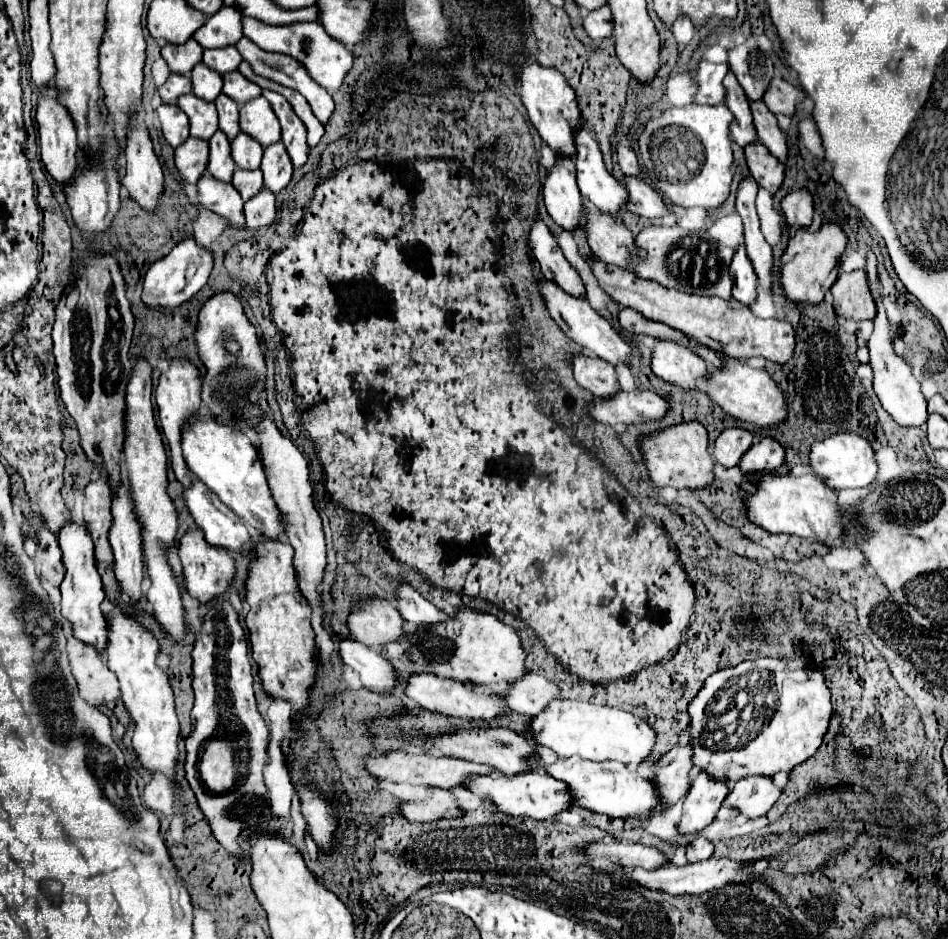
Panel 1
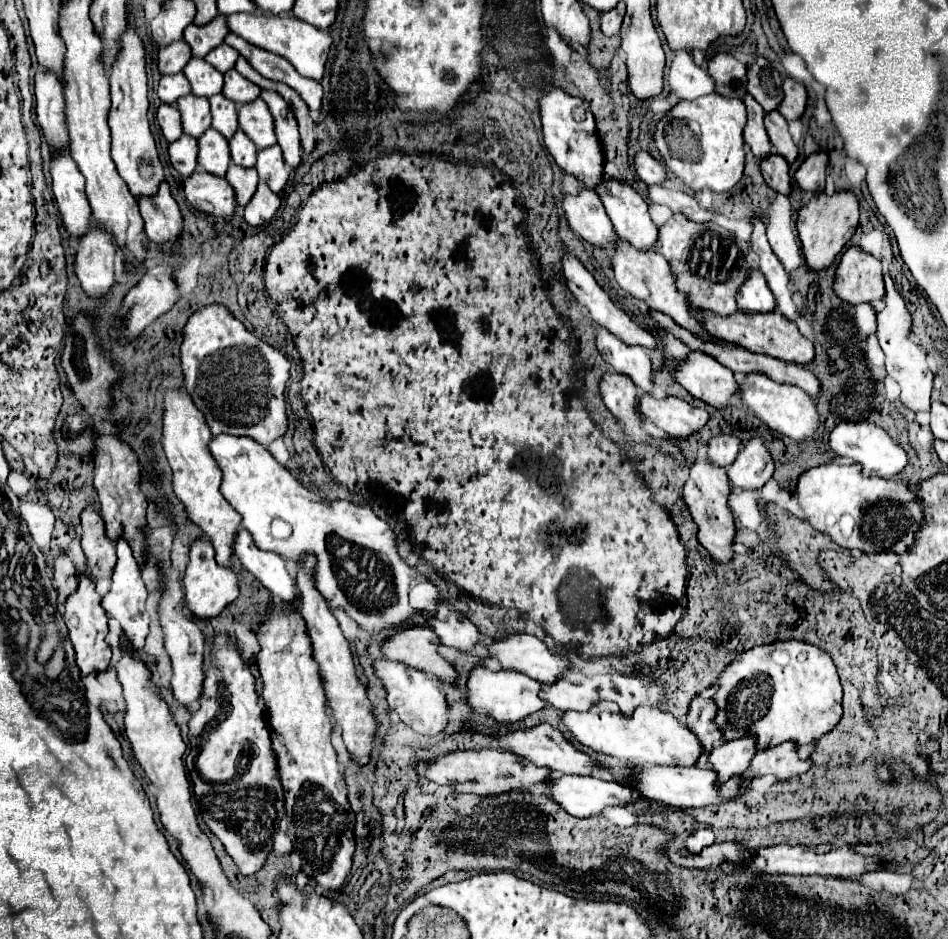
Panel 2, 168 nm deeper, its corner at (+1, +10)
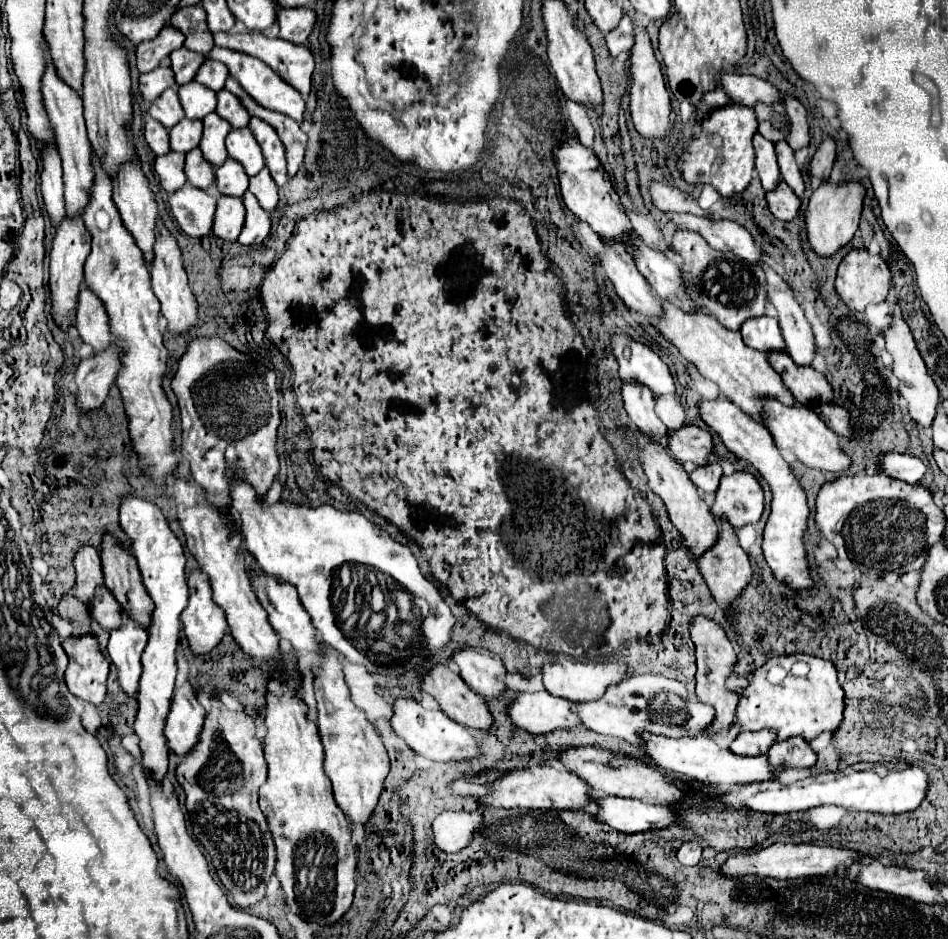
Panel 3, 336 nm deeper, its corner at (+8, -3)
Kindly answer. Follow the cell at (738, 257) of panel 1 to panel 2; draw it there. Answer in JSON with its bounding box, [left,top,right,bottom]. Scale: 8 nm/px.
[738,272,776,314]

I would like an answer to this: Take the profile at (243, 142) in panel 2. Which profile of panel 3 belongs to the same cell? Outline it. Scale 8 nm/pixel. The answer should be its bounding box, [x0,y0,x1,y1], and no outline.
[215,157,249,197]

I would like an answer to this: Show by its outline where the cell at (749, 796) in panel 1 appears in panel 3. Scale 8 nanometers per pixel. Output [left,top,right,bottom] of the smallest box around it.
[767,737,817,769]

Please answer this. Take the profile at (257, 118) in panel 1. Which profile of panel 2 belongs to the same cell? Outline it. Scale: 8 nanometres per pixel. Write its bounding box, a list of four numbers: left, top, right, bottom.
[238,102,276,150]

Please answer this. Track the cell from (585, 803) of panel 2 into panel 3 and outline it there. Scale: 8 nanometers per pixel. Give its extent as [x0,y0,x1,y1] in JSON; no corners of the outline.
[593,797,675,833]

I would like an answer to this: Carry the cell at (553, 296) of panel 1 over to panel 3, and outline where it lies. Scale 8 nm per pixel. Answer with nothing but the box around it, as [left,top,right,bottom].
[621,381,669,445]

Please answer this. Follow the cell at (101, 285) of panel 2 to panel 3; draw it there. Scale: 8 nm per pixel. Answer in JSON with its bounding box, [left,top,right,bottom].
[75,287,111,351]

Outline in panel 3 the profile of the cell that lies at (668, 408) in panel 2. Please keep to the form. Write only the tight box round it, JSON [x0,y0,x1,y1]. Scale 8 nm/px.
[669,423,711,465]

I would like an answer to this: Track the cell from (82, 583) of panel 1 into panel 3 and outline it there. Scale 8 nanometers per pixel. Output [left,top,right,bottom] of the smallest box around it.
[63,633,109,705]

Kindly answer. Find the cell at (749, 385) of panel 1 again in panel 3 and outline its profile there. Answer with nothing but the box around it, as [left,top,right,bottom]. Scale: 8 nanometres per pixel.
[761,399,851,471]

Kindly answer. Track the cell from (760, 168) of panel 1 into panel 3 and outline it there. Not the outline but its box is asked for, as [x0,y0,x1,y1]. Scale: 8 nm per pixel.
[767,183,801,221]

